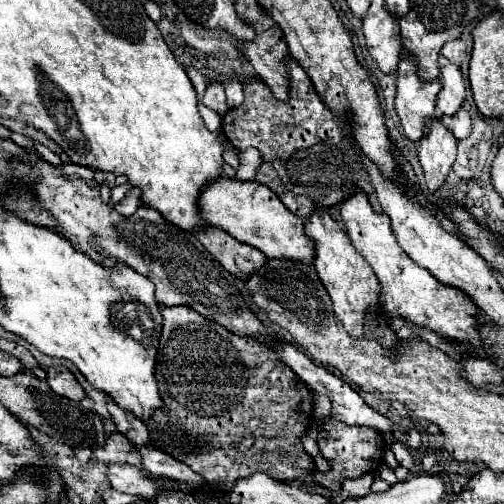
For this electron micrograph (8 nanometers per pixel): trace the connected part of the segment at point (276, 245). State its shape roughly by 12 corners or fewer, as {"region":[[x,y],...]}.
{"region":[[219,178],[211,226],[267,258],[313,264],[305,220],[263,184]]}

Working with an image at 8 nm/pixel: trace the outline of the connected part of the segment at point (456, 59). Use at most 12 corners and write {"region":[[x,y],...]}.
{"region":[[463,40],[447,42],[441,50],[453,64],[467,56]]}

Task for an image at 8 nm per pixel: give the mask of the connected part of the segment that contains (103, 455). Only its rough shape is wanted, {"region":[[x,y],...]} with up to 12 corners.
{"region":[[119,432],[93,450],[93,462],[141,464],[139,452]]}

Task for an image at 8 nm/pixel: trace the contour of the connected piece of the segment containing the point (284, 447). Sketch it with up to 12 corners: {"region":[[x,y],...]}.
{"region":[[161,308],[151,444],[209,484],[293,480],[313,392]]}

